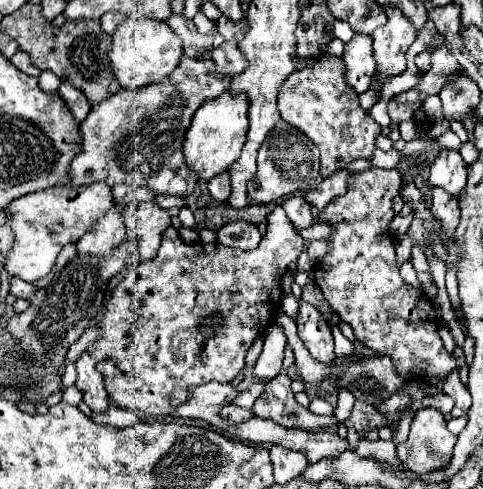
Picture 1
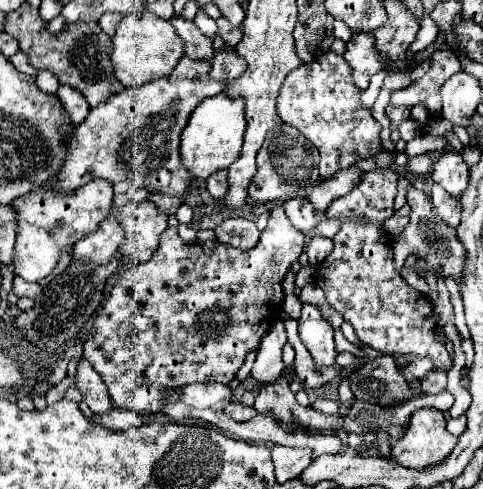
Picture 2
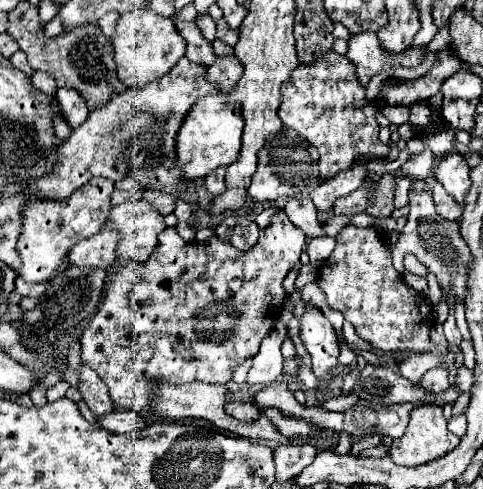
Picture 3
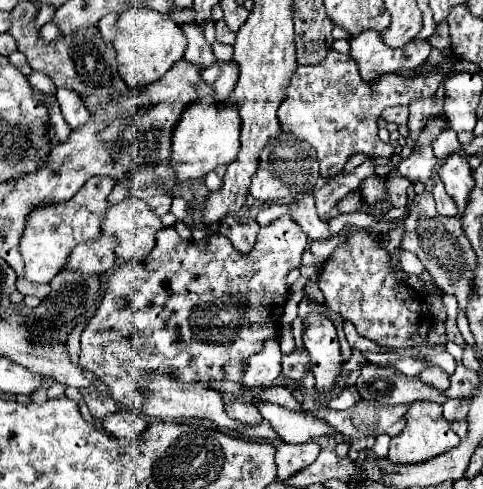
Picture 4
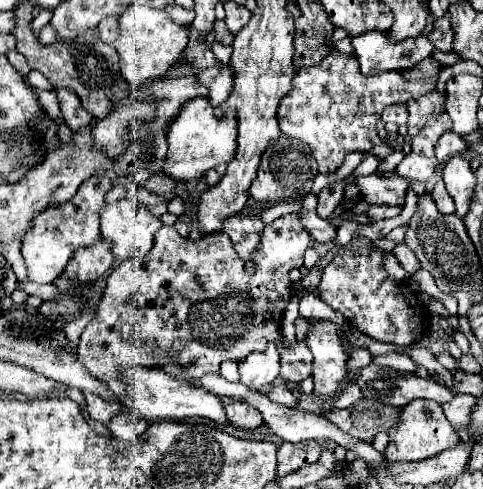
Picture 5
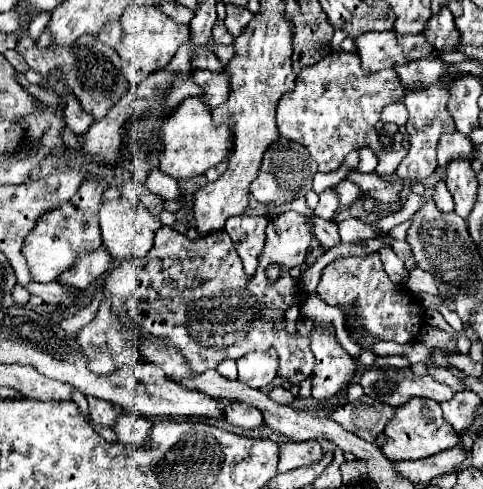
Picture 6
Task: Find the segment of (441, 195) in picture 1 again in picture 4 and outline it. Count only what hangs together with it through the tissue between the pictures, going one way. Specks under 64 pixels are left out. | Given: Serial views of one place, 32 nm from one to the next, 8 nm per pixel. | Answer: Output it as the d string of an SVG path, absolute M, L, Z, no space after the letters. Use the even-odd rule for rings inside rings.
M436 182L436 186L432 188L432 196L436 200L436 210L442 214L442 216L458 216L458 206L454 204L452 196L448 196L444 192L444 184Z

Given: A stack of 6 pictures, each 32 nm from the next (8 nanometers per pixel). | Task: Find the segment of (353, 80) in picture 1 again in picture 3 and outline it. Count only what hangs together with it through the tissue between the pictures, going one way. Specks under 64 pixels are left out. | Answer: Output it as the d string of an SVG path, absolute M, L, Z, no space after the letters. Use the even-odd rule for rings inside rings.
M376 32L354 34L348 40L346 58L356 66L356 80L360 82L360 86L366 86L378 72L396 68L396 60L380 52L380 44L376 44Z

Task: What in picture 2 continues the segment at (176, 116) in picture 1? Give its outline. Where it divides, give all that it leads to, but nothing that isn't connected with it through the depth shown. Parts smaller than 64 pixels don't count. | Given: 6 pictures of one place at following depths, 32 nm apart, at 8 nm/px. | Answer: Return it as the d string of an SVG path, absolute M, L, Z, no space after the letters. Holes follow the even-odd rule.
M182 56L180 64L164 76L164 80L154 80L144 88L126 88L92 108L70 138L68 160L58 180L46 188L76 190L94 178L102 178L110 184L142 178L150 192L190 192L194 178L182 166L180 134L198 102L218 96L224 90L224 84L210 78L210 70L212 62Z

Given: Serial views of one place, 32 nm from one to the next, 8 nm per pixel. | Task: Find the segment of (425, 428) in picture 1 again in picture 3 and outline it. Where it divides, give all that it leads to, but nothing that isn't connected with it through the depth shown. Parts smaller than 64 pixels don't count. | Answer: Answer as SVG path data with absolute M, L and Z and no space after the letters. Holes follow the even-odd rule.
M430 404L418 406L410 414L410 422L408 422L404 436L392 442L390 458L394 464L400 464L400 466L422 466L422 464L428 464L428 462L438 460L444 454L448 454L452 448L456 448L458 440L460 440L458 436L448 432L446 418L442 416L442 408L430 406Z

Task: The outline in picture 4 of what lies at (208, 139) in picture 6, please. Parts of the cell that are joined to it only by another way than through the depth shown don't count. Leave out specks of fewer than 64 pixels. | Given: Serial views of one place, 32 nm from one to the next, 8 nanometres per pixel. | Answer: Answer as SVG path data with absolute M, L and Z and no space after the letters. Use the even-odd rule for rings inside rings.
M206 96L196 100L188 112L180 118L176 132L172 136L172 168L178 180L204 178L220 164L230 164L236 160L240 148L240 116L236 110L226 110L220 100Z

